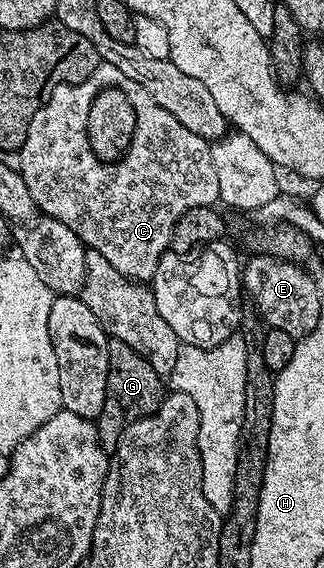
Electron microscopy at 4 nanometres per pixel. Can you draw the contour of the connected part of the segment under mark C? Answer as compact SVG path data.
M106 63L97 66L93 75L89 75L89 79L76 85L62 85L49 94L37 115L33 115L33 123L29 123L25 143L22 149L18 150L18 155L21 159L21 167L18 170L25 179L25 187L29 187L29 195L33 195L36 210L42 216L65 223L65 227L69 227L69 231L77 234L90 252L105 255L105 259L109 259L109 263L113 263L113 267L117 267L121 275L140 283L150 282L155 276L159 258L170 250L173 227L177 219L181 219L181 215L185 215L185 211L193 207L214 206L219 201L217 171L213 171L213 155L209 142L201 135L193 135L189 127L181 127L181 123L177 123L177 119L169 115L169 111L165 111L165 107L161 107L157 99L153 99L153 95L145 91L145 87L141 87L141 83L133 83L129 75L117 71L117 67Z

